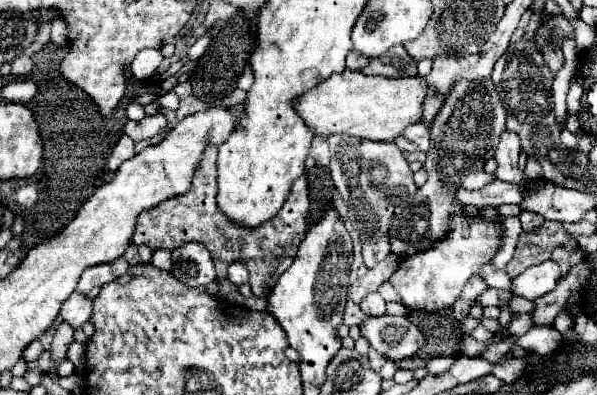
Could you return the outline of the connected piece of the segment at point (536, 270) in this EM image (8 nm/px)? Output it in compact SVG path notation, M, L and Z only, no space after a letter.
M546 260L538 266L530 266L524 270L520 276L512 280L512 294L526 298L526 300L536 300L556 288L560 280L560 268L552 260Z

